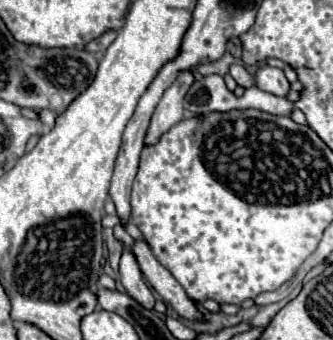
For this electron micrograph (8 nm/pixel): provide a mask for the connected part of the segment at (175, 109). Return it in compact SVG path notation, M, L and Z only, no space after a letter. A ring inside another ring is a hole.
M184 71L172 83L172 87L168 87L164 91L164 95L162 95L154 115L152 115L152 121L150 121L144 145L156 145L160 141L160 137L182 119L182 115L184 115L182 101L184 101L184 95L186 95L186 91L190 89L192 83L194 83L192 73Z

